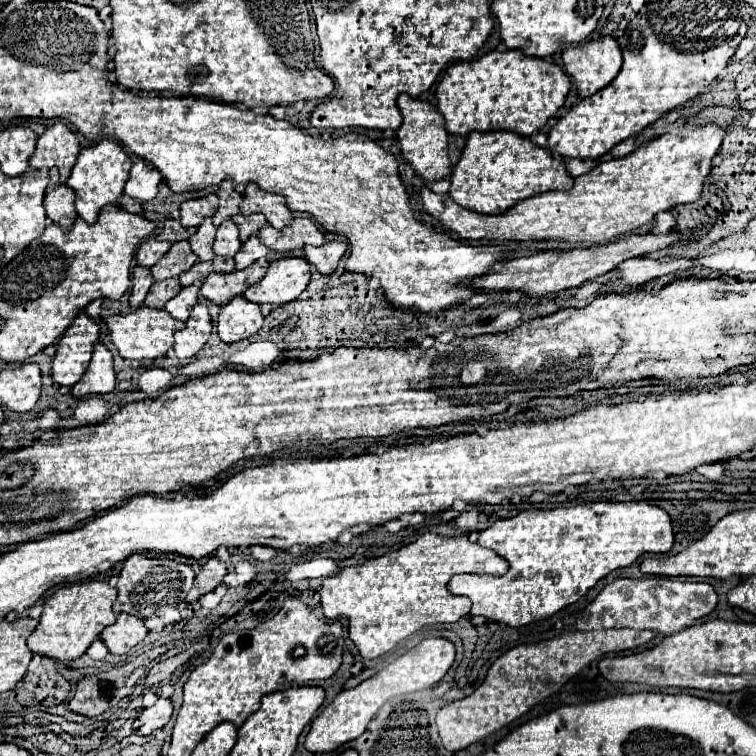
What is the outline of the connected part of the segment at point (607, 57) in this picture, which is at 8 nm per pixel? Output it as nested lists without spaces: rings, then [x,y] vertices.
[[[613,37],[567,47],[561,53],[565,71],[573,77],[579,97],[589,97],[607,87],[621,69],[621,49]]]

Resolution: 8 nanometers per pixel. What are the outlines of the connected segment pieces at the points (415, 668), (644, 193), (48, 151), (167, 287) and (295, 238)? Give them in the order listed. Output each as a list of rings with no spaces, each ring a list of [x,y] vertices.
[[[429,637],[409,649],[405,655],[397,657],[393,663],[389,663],[385,669],[381,669],[377,675],[365,679],[353,689],[341,691],[311,723],[311,729],[305,737],[305,749],[311,753],[329,753],[335,751],[339,745],[357,739],[365,729],[371,717],[377,713],[377,709],[391,697],[413,693],[419,689],[427,689],[443,679],[443,675],[449,671],[449,667],[455,661],[455,645],[449,639]]]
[[[707,123],[701,127],[683,125],[671,133],[655,137],[621,159],[599,161],[589,173],[575,177],[569,191],[547,191],[519,201],[501,215],[479,215],[457,205],[449,195],[437,195],[429,187],[421,189],[425,209],[459,233],[461,239],[495,241],[541,241],[567,239],[587,243],[611,243],[617,235],[629,233],[653,221],[659,211],[669,211],[679,203],[693,203],[701,197],[703,183],[711,171],[711,161],[723,143],[725,131]]]
[[[55,123],[37,139],[37,149],[31,155],[29,165],[33,169],[57,167],[61,181],[65,183],[77,161],[79,151],[81,147],[77,135],[65,123]]]
[[[167,279],[167,281],[155,281],[145,297],[145,305],[147,307],[155,307],[155,309],[163,309],[165,303],[175,297],[181,291],[181,283],[179,279]]]
[[[295,217],[287,229],[273,229],[271,225],[263,227],[257,237],[261,243],[273,251],[295,251],[305,245],[323,245],[323,233],[319,227],[307,217]]]

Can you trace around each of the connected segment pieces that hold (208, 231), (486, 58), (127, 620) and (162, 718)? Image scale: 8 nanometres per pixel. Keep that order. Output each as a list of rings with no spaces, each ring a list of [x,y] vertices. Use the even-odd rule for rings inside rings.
[[[209,217],[203,219],[203,225],[197,227],[197,231],[189,237],[191,249],[193,253],[201,259],[201,261],[211,261],[215,257],[213,253],[213,241],[215,241],[215,225]]]
[[[495,49],[483,55],[481,59],[449,65],[441,75],[441,81],[435,89],[435,97],[437,97],[437,109],[445,119],[445,129],[453,135],[469,135],[471,131],[479,131],[479,133],[511,131],[529,137],[531,133],[543,129],[549,117],[557,115],[559,107],[565,103],[569,89],[571,89],[569,77],[561,71],[559,65],[547,63],[539,57],[529,57],[517,49],[507,51]]]
[[[121,613],[117,621],[103,629],[101,639],[109,647],[113,655],[125,655],[129,649],[139,645],[147,635],[147,629],[139,617],[131,617],[127,613]]]
[[[157,699],[155,705],[147,707],[139,715],[139,733],[141,735],[151,735],[155,729],[161,729],[167,725],[171,719],[173,705],[169,699]]]

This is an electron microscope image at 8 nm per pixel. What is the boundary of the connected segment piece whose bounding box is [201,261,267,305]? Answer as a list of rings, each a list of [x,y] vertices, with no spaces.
[[[255,261],[247,269],[237,269],[231,273],[211,273],[201,287],[201,295],[217,305],[229,303],[229,299],[243,295],[245,289],[257,283],[265,275],[265,261]]]

